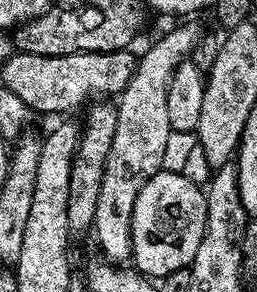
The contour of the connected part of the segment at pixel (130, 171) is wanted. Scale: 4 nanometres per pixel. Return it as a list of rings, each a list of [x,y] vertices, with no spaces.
[[[186,20],[183,26],[170,30],[159,42],[154,42],[142,58],[137,59],[132,80],[117,95],[116,136],[112,136],[112,152],[108,152],[108,164],[104,168],[104,180],[100,184],[100,200],[96,203],[96,216],[92,234],[98,237],[98,246],[105,257],[114,264],[131,261],[130,229],[132,208],[140,188],[152,175],[162,170],[164,147],[168,145],[170,121],[168,120],[168,88],[174,78],[174,69],[189,55],[196,44],[200,27],[194,20]]]

